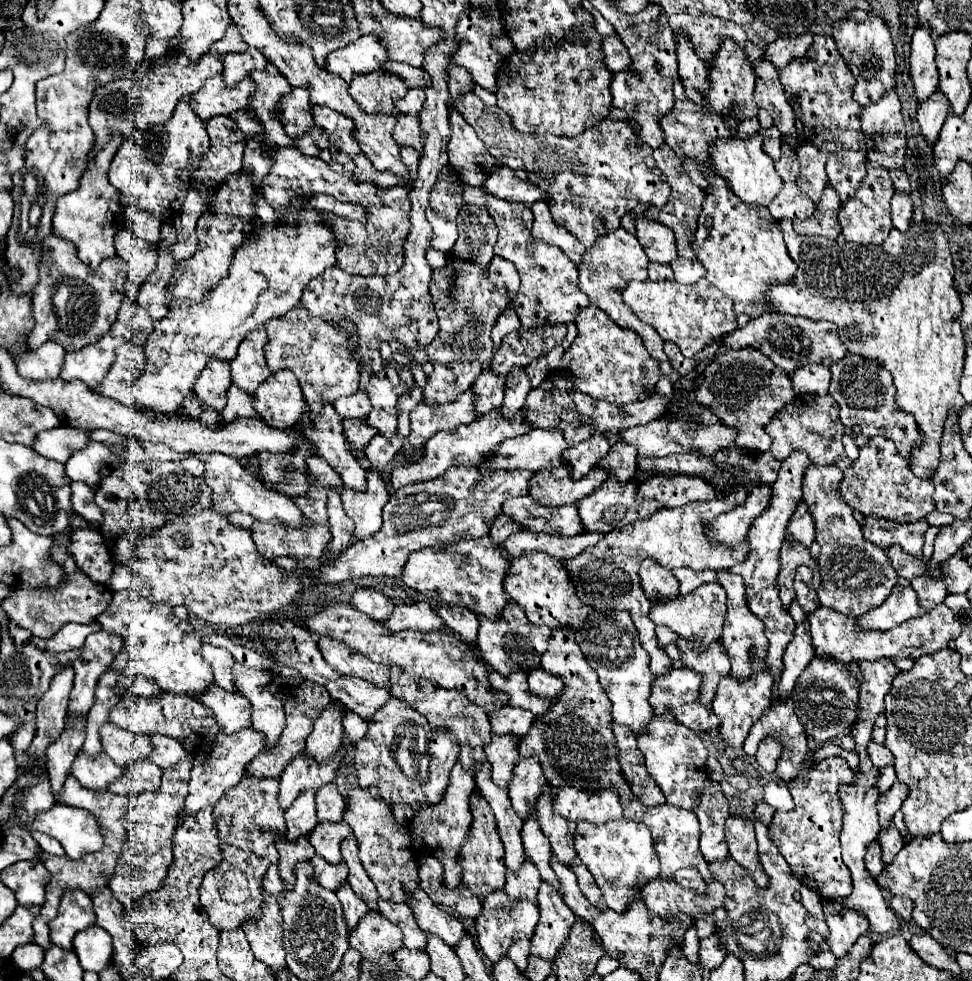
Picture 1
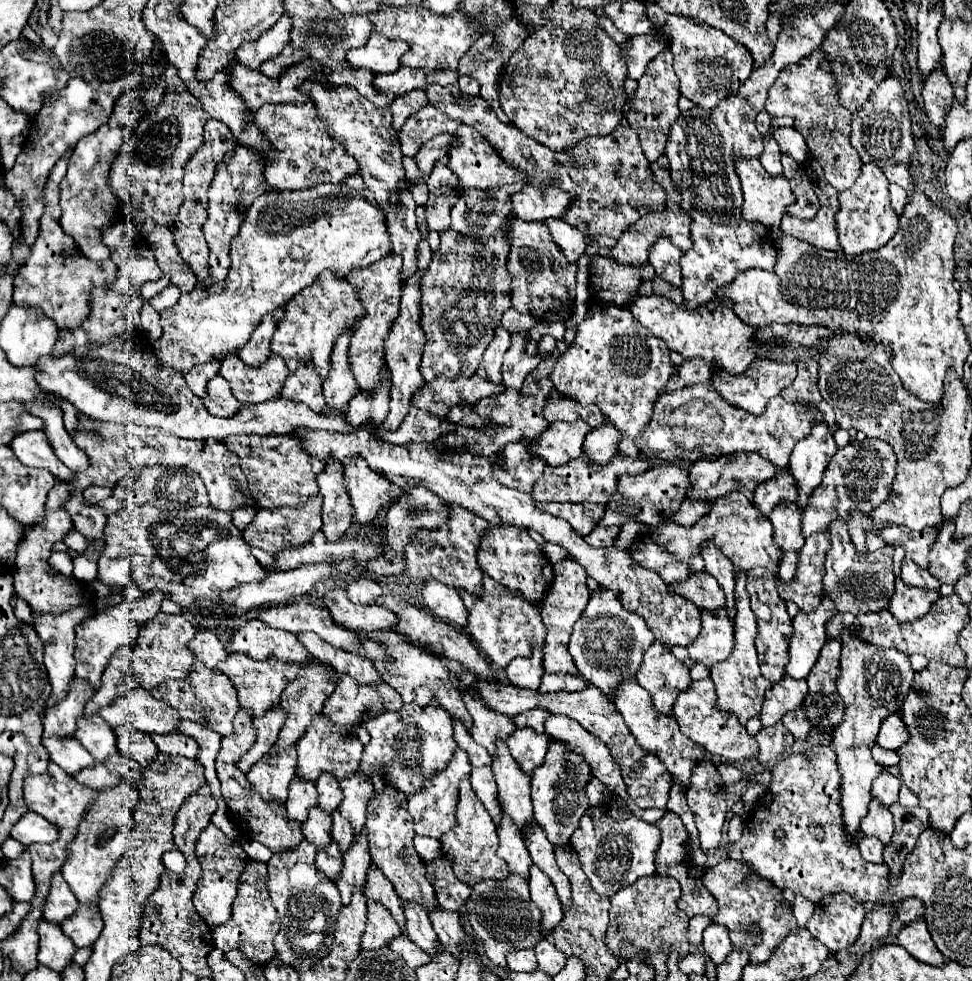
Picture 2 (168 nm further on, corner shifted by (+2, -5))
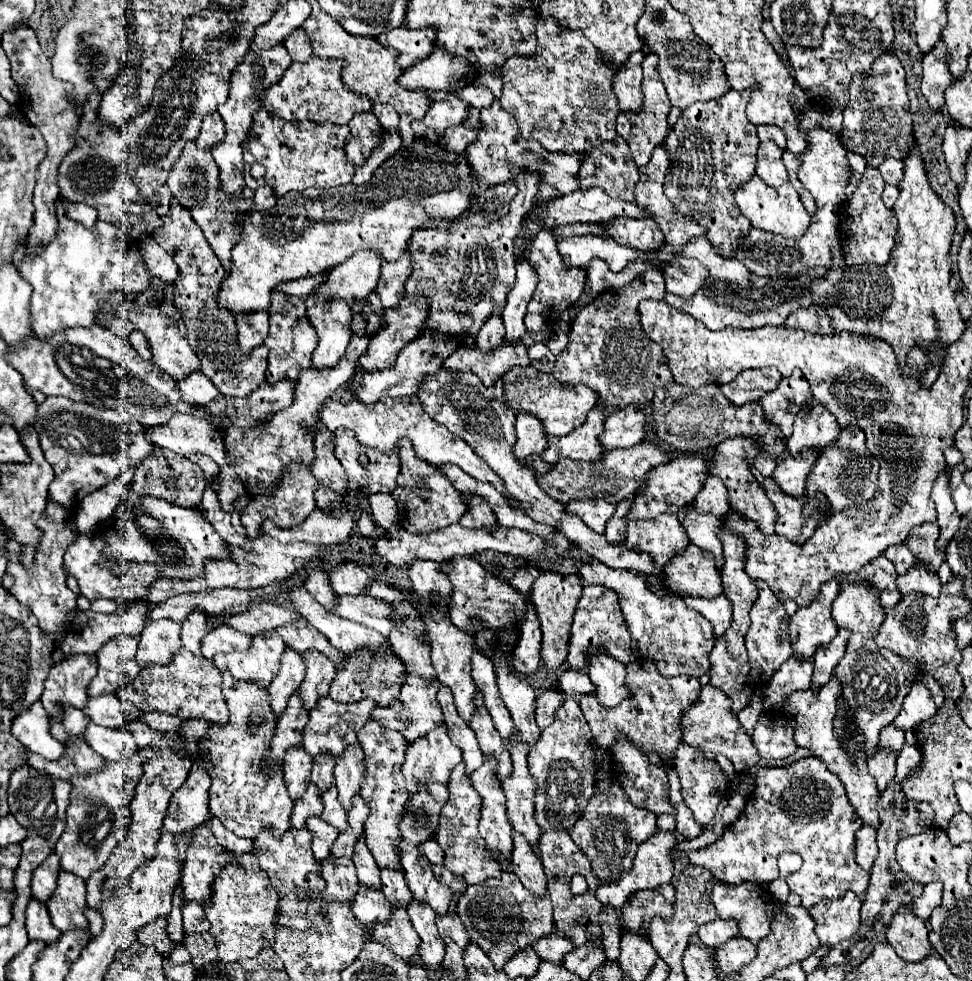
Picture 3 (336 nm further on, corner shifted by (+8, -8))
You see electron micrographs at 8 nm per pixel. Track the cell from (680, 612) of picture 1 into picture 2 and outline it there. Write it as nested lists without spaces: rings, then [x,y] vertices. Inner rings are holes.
[[[700,571],[692,573],[686,581],[680,581],[678,585],[670,585],[676,593],[680,593],[686,599],[692,599],[700,609],[718,609],[724,607],[724,593],[718,581],[710,577],[710,573]]]

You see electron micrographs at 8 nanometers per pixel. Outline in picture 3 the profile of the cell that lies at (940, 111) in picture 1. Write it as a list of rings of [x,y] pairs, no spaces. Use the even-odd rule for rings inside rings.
[[[944,42],[936,44],[928,56],[922,58],[922,94],[932,110],[942,110],[944,106],[944,92],[952,84],[952,76],[946,64],[946,48]]]

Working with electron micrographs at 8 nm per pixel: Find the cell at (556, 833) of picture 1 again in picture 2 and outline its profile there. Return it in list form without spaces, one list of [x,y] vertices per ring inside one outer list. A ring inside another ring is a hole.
[[[552,741],[546,753],[544,763],[534,769],[532,773],[532,805],[534,805],[534,819],[544,829],[548,841],[552,845],[566,845],[572,833],[576,831],[584,811],[588,809],[588,795],[586,783],[592,781],[590,767],[586,765],[584,757],[572,753],[568,743]]]

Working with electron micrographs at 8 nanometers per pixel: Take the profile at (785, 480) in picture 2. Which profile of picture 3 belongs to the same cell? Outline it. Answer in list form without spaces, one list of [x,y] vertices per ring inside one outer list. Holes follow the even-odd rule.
[[[802,452],[800,458],[784,458],[778,462],[772,478],[774,482],[780,486],[782,492],[786,492],[788,496],[804,496],[804,486],[806,486],[806,478],[808,472],[812,470],[812,464],[816,462],[816,452]]]

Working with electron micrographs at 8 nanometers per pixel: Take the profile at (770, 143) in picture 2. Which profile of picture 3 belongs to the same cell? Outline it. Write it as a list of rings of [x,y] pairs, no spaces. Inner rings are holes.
[[[762,142],[758,148],[758,164],[756,174],[768,184],[778,188],[788,180],[786,168],[782,164],[782,148],[778,148],[774,142]]]

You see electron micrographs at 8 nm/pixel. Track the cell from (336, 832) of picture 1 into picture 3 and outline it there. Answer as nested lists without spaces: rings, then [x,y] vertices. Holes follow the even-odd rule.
[[[312,782],[308,784],[308,792],[294,802],[294,810],[292,810],[292,818],[290,824],[292,828],[300,830],[306,826],[306,818],[310,816],[320,816],[322,814],[322,800],[320,800],[320,792],[316,792],[316,788],[312,788]]]

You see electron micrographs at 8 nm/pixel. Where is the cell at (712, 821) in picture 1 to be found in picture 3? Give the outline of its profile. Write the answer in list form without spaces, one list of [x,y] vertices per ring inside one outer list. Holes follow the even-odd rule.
[[[680,744],[676,750],[676,760],[674,760],[674,768],[680,776],[680,784],[682,784],[682,796],[684,796],[684,804],[694,812],[696,824],[706,826],[712,822],[716,808],[720,804],[720,800],[730,792],[728,780],[724,778],[720,766],[716,764],[714,758],[708,758],[704,752],[700,752],[698,748],[692,748],[688,744]]]

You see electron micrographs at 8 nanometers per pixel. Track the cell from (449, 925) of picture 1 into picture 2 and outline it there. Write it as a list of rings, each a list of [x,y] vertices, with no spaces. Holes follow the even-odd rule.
[[[384,785],[382,793],[376,793],[368,803],[368,845],[370,845],[370,857],[372,863],[378,865],[388,881],[394,885],[398,897],[402,901],[412,899],[422,903],[426,909],[432,909],[436,905],[434,887],[426,879],[426,863],[416,853],[412,839],[414,839],[414,825],[412,817],[406,809],[406,795],[402,795],[392,785]]]

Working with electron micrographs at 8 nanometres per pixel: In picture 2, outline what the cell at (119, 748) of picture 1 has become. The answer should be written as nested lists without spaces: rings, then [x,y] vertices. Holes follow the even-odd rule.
[[[82,715],[78,719],[78,729],[74,735],[96,761],[108,759],[108,755],[118,753],[116,747],[116,735],[112,733],[112,727],[98,715],[86,717]]]

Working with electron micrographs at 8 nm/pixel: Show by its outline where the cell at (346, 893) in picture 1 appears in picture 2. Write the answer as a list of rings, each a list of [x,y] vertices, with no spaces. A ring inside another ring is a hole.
[[[366,827],[360,835],[356,835],[354,845],[346,853],[342,853],[342,871],[338,875],[336,887],[342,893],[342,903],[348,905],[352,899],[352,891],[364,891],[366,881],[366,869],[370,867],[370,853],[366,843]]]

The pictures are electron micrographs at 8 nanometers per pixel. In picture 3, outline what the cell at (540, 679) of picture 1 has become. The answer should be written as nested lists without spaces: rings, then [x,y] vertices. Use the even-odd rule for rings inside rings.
[[[566,670],[558,678],[558,692],[564,694],[566,698],[580,698],[584,694],[592,694],[592,682],[588,680],[586,672],[576,672],[576,670]]]

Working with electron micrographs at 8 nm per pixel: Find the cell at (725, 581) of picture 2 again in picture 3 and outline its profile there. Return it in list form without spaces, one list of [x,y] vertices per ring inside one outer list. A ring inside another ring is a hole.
[[[690,510],[686,520],[684,520],[684,528],[686,528],[690,542],[694,546],[698,546],[700,550],[710,552],[716,560],[716,568],[720,570],[722,564],[724,564],[722,544],[720,544],[720,538],[718,538],[720,518],[716,518],[712,514],[700,514],[700,512]]]

